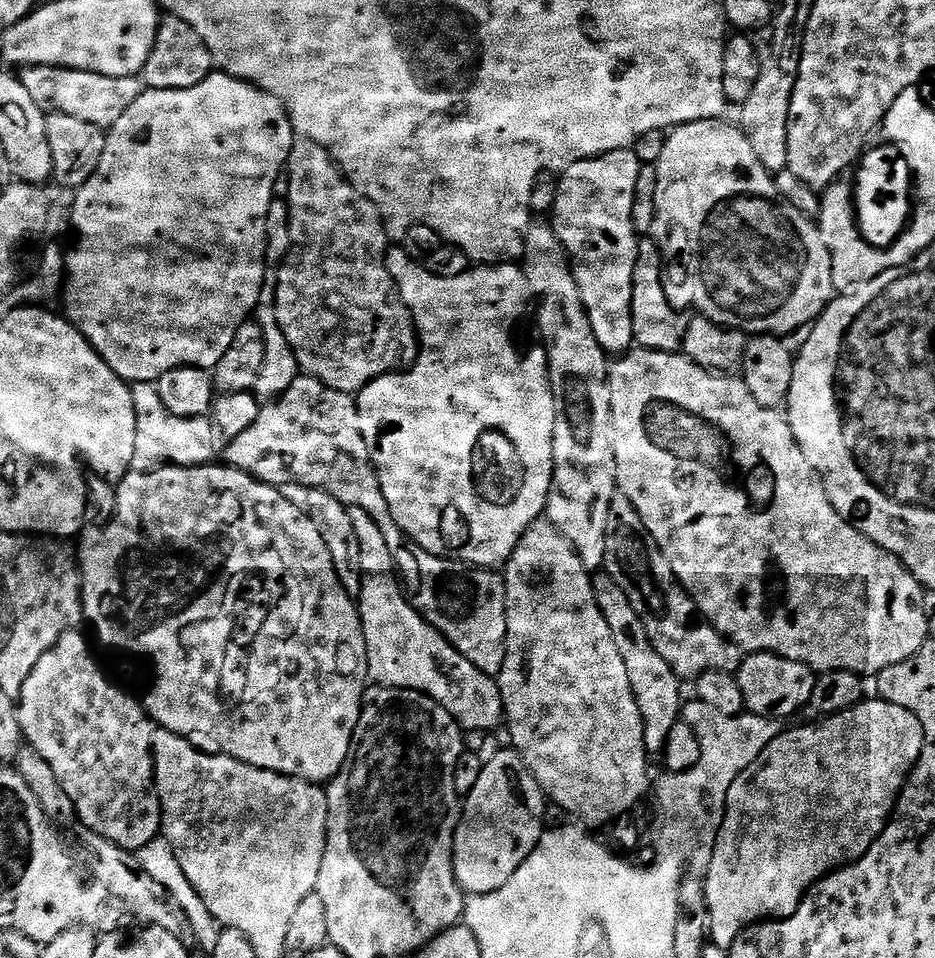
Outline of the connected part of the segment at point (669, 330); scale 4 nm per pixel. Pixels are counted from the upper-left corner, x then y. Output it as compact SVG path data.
M652 238L640 240L640 253L634 266L632 287L632 317L634 318L635 343L642 348L659 352L680 352L684 347L684 335L689 317L675 309L666 298L664 289L664 259L660 248Z

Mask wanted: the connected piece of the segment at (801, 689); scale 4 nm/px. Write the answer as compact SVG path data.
M771 652L749 653L736 671L745 709L755 716L783 719L808 704L817 675L807 664L794 662Z

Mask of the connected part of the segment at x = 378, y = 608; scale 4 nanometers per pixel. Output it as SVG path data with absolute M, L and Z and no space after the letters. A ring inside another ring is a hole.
M360 514L354 519L354 530L358 530L358 546L362 546L362 570L364 571L364 577L362 578L362 590L358 597L358 611L360 614L360 621L364 627L364 637L366 638L366 646L368 647L368 678L373 685L383 686L386 688L412 688L415 692L424 692L430 698L434 698L434 702L441 704L444 709L452 715L461 729L469 730L473 728L476 732L488 732L501 727L502 721L505 719L504 715L504 703L502 702L502 694L500 693L499 683L493 677L482 674L482 670L478 670L478 666L474 666L467 660L463 654L461 654L443 633L438 629L433 628L419 612L413 604L408 603L408 597L394 571L394 565L392 563L392 551L388 545L388 538L385 529L379 528L375 522L369 516Z

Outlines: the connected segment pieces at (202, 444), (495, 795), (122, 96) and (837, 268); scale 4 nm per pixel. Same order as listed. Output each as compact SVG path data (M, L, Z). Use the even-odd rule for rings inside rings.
M155 383L131 385L138 434L134 438L134 462L131 471L150 472L153 468L179 466L194 468L217 459L218 429L208 416L179 416L166 408Z
M496 750L492 757L484 760L482 774L478 774L478 783L474 790L463 801L460 824L456 827L454 838L454 874L465 893L473 896L490 894L510 878L514 878L514 870L526 862L528 855L538 846L546 831L544 827L544 806L546 797L534 774L526 766L526 762L515 750Z
M78 68L51 69L52 77L48 80L48 96L57 113L74 118L82 118L86 122L94 122L102 129L111 128L134 102L146 91L140 76L107 76L90 70Z
M837 182L823 189L818 217L820 233L832 259L832 287L837 295L854 294L858 286L873 281L892 260L885 248L876 248L863 240L853 199L853 185Z

